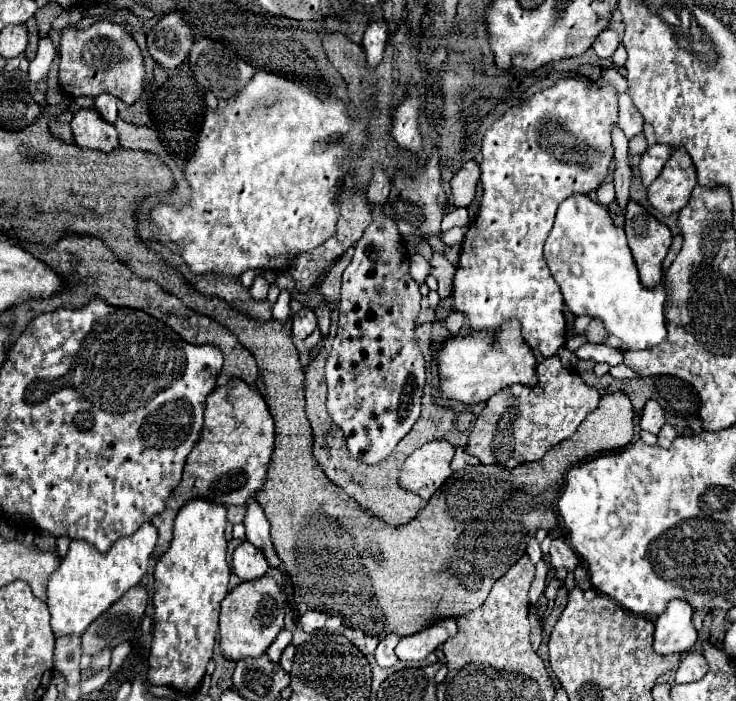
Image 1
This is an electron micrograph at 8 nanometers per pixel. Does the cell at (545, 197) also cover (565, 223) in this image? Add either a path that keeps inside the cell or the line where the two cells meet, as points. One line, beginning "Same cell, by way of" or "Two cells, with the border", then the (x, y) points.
Two cells, with the border (565, 303), (562, 292), (550, 273), (550, 268), (543, 254), (543, 246), (555, 223), (555, 216), (560, 203), (577, 192), (584, 195), (588, 194)

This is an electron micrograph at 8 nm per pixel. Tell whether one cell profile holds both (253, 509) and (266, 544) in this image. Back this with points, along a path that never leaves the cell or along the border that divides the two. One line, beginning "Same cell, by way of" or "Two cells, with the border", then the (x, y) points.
Same cell, by way of (260, 527)

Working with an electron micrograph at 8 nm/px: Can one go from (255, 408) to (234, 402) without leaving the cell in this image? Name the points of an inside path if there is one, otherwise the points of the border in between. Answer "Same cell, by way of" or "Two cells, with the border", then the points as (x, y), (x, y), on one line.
Same cell, by way of (245, 403)

